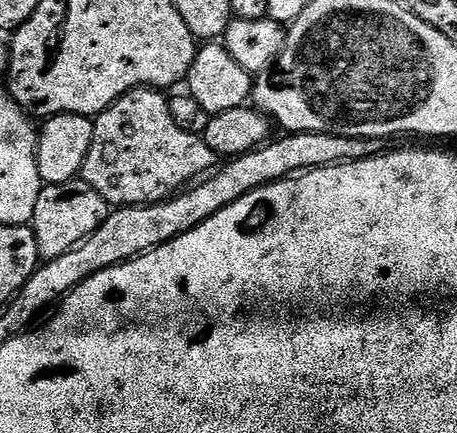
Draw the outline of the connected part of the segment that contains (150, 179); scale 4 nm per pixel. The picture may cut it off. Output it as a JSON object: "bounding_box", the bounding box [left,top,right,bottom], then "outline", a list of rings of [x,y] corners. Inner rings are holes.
{"bounding_box":[80,88,220,208],"outline":[[[158,88],[129,90],[124,97],[116,99],[107,110],[97,115],[97,117],[93,119],[93,123],[92,148],[88,148],[88,156],[82,165],[80,178],[81,181],[88,183],[96,192],[100,192],[100,196],[104,196],[104,200],[111,208],[120,206],[151,206],[157,202],[167,202],[170,198],[173,198],[175,194],[187,189],[195,180],[209,175],[220,162],[218,155],[212,152],[212,148],[208,148],[208,144],[204,141],[201,134],[184,132],[184,128],[180,128],[180,124],[176,124],[176,120],[172,120],[169,97]]]}

